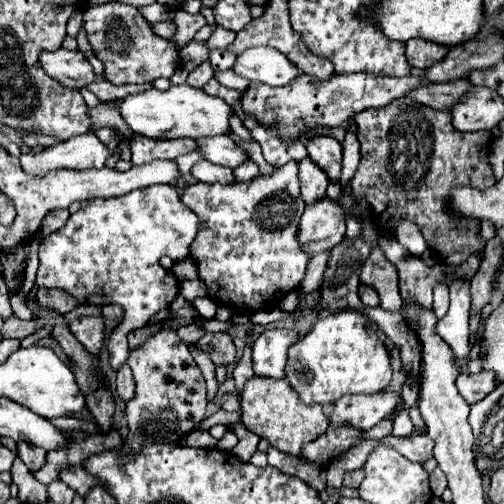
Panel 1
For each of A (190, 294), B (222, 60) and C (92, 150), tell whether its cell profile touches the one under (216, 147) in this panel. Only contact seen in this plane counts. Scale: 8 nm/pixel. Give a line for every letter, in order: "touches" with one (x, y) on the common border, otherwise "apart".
A: apart
B: apart
C: apart

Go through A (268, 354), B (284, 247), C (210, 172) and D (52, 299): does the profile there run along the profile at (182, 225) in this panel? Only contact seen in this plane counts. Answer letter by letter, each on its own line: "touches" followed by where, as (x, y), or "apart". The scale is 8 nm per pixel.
A: apart
B: touches (197, 219)
C: apart
D: touches (62, 290)

